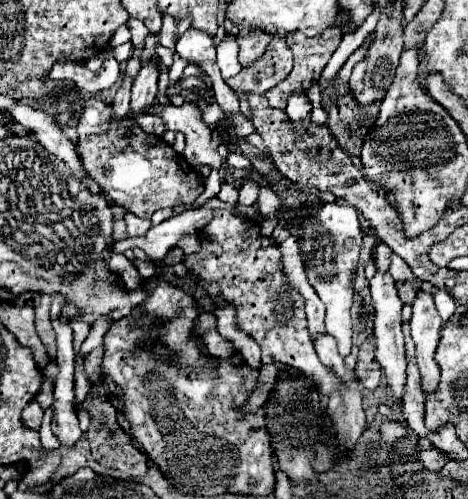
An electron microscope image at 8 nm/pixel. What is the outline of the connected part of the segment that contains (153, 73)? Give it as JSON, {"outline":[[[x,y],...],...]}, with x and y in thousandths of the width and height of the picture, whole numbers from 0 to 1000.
{"outline":[[[316,124],[312,132],[303,132],[282,172],[282,204],[278,204],[282,228],[312,228],[312,220],[333,204],[338,188],[333,164],[338,164],[338,136],[329,124]]]}

